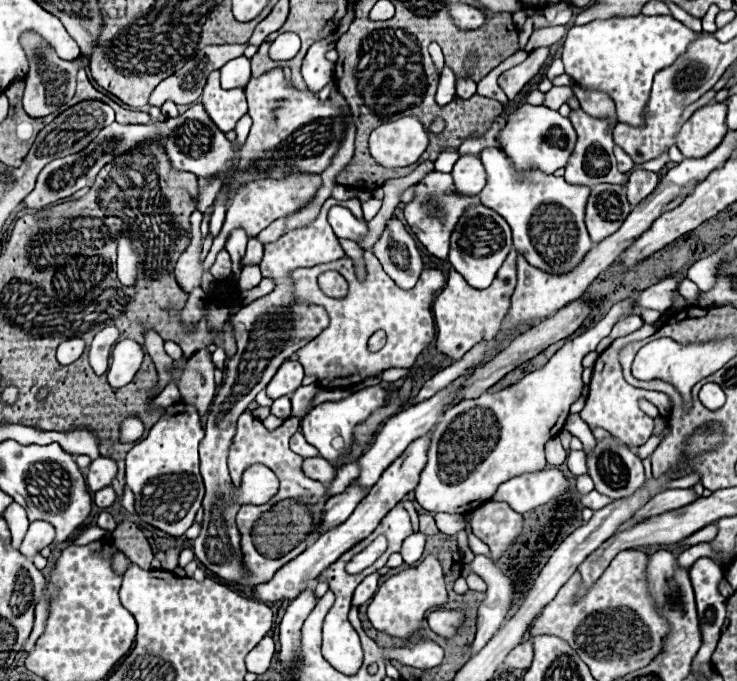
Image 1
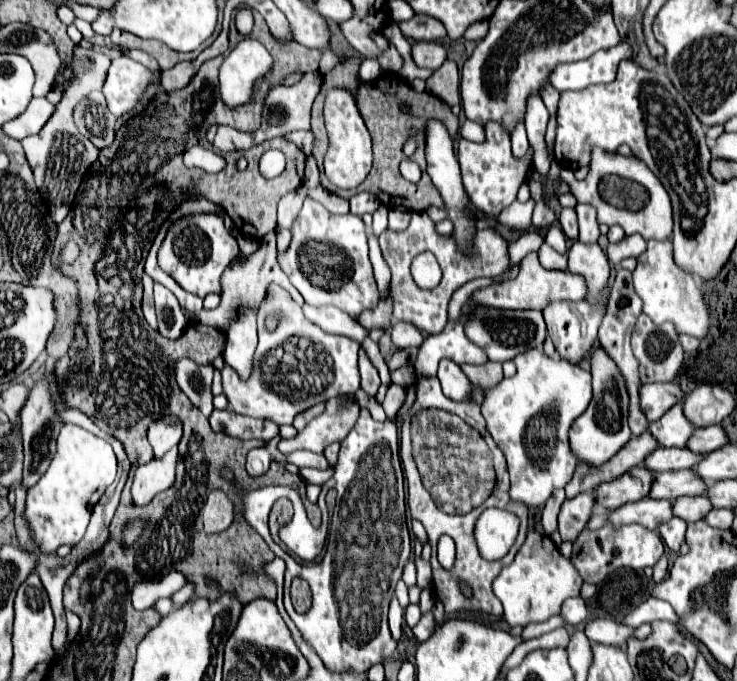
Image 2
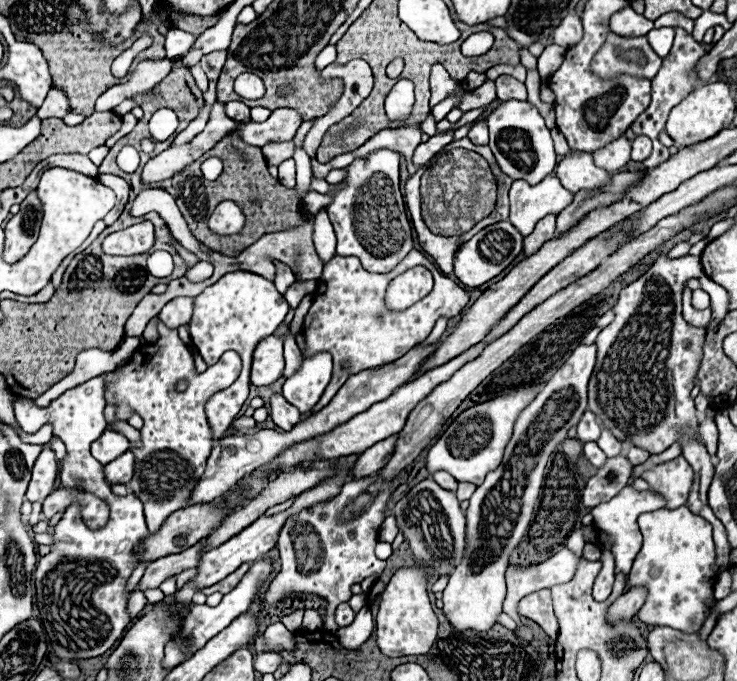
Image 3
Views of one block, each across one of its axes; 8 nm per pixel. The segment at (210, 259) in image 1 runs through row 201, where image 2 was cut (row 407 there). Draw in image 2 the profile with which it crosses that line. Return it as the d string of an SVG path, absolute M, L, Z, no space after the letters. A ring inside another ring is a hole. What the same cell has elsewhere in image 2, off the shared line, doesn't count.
M270 284L268 292L272 298L266 298L258 312L258 346L252 362L252 378L240 382L240 376L236 376L232 366L222 368L222 386L230 408L236 414L270 418L276 424L292 424L296 414L302 414L314 404L336 398L336 394L356 394L360 388L360 344L346 336L328 334L308 322L302 308L280 286ZM270 314L278 316L278 326L274 330L268 330L264 324Z

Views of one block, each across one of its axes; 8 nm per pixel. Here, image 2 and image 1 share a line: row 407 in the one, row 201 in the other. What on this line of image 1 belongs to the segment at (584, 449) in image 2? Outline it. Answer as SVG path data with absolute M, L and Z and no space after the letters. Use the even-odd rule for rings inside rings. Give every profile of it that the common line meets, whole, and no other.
M598 184L586 204L586 226L594 244L612 236L624 224L632 206L626 200L626 190L620 184Z

